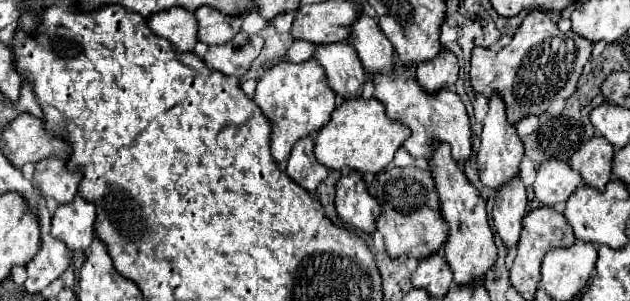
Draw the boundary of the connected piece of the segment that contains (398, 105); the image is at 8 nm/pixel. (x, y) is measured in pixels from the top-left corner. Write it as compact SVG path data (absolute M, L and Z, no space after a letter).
M397 65L395 77L373 77L373 83L375 83L375 97L385 105L387 117L397 119L399 123L411 129L411 137L403 143L403 147L409 151L411 157L431 161L431 155L435 153L435 147L431 141L449 143L453 159L457 163L465 163L471 157L473 153L471 151L471 125L469 125L465 105L455 91L441 89L435 97L427 97L427 93L423 93L417 83L411 83L401 73L401 65Z

